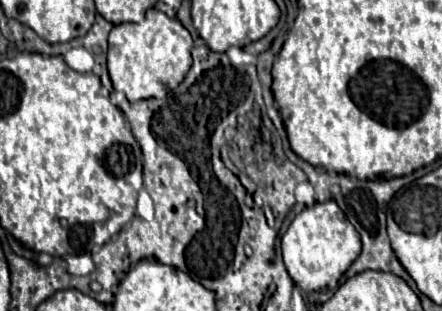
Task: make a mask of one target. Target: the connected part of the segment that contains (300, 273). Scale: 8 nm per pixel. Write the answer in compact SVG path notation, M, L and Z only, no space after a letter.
M334 200L304 208L282 236L286 270L294 284L304 292L320 292L328 288L334 290L350 264L358 258L360 250L362 244L356 228L352 228L352 224Z

